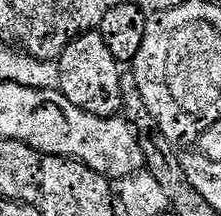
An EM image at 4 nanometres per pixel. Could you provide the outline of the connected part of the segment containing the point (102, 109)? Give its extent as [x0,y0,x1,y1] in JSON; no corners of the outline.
[58,30,124,119]

